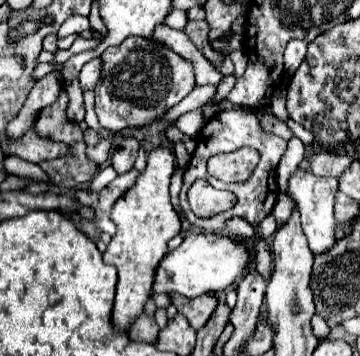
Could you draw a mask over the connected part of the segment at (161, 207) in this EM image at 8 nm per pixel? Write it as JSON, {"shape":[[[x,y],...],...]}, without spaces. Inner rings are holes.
{"shape":[[[167,146],[153,148],[147,156],[145,170],[139,172],[135,184],[111,208],[111,220],[115,222],[117,232],[111,238],[111,242],[107,244],[107,250],[103,252],[103,260],[105,260],[105,264],[113,264],[119,270],[117,296],[115,296],[115,306],[113,306],[113,326],[115,328],[129,330],[131,322],[141,314],[141,310],[149,298],[149,292],[153,288],[153,268],[157,266],[157,260],[161,260],[161,256],[165,256],[167,242],[181,232],[181,218],[177,216],[177,212],[173,210],[173,206],[169,202],[169,178],[173,174],[173,170],[175,170],[173,150]]]}

